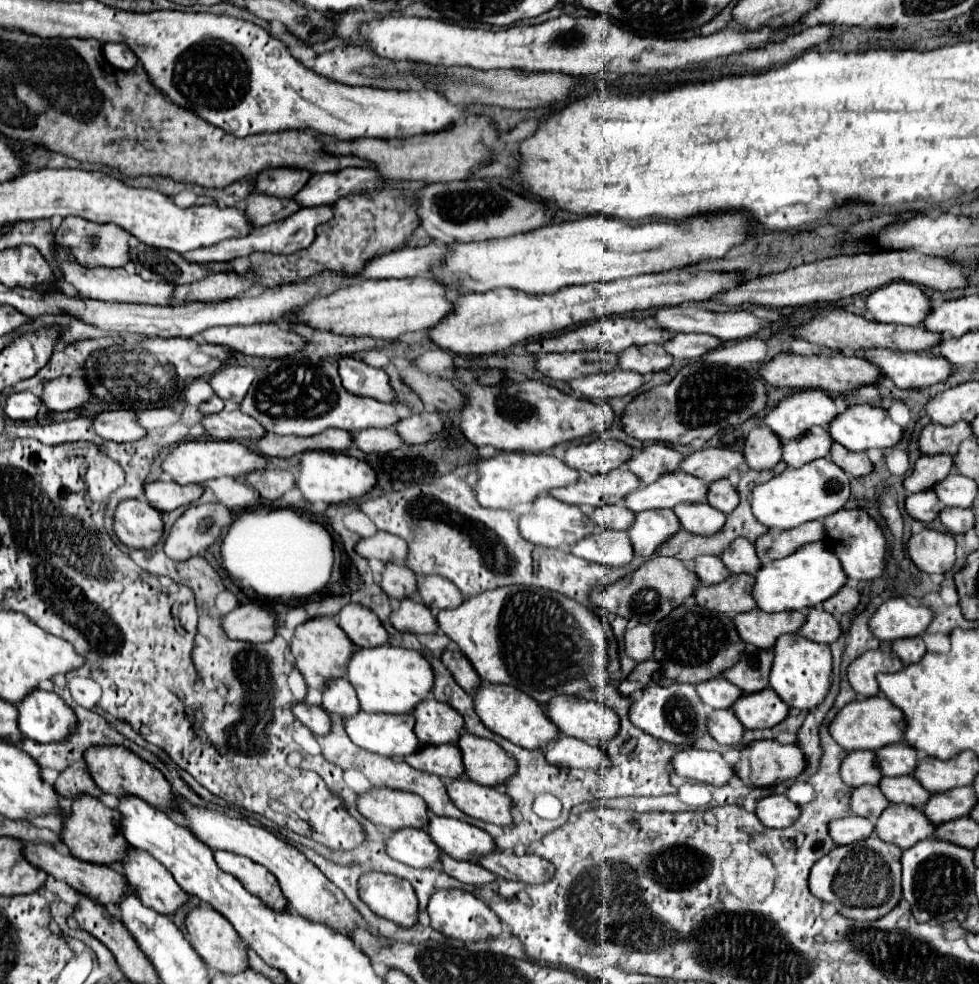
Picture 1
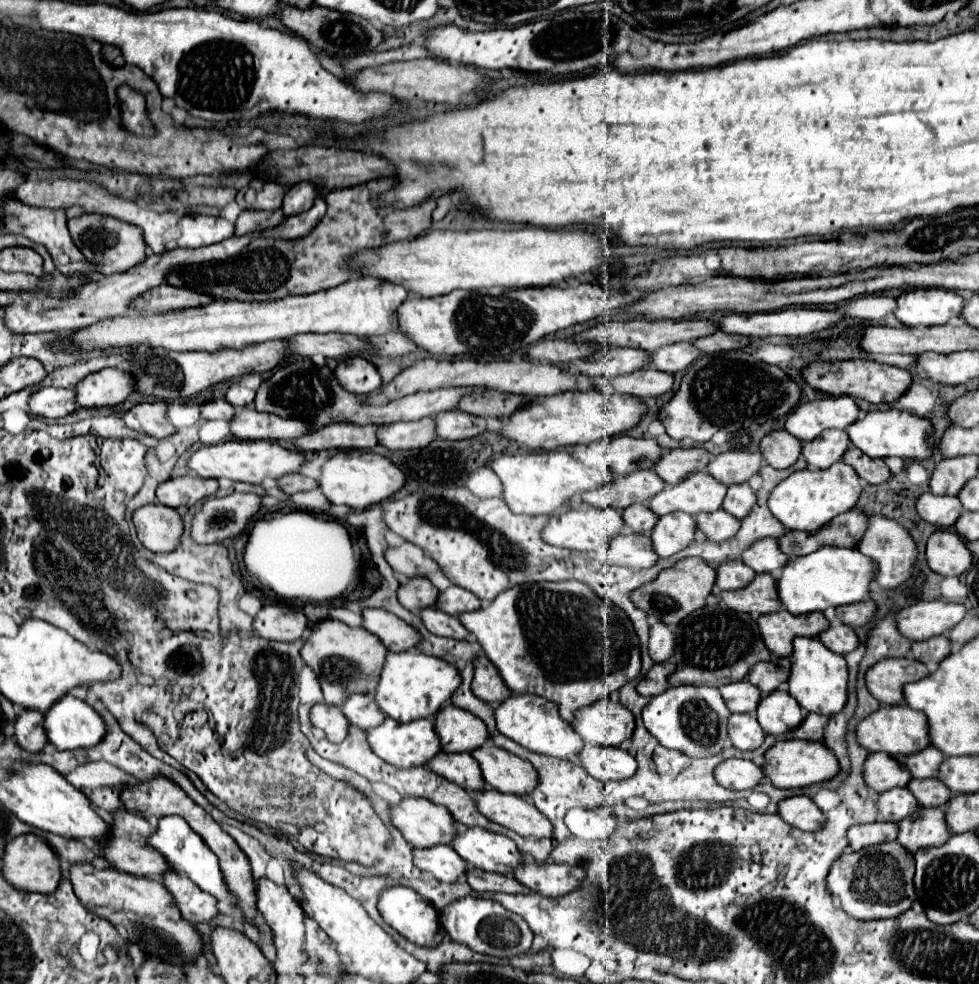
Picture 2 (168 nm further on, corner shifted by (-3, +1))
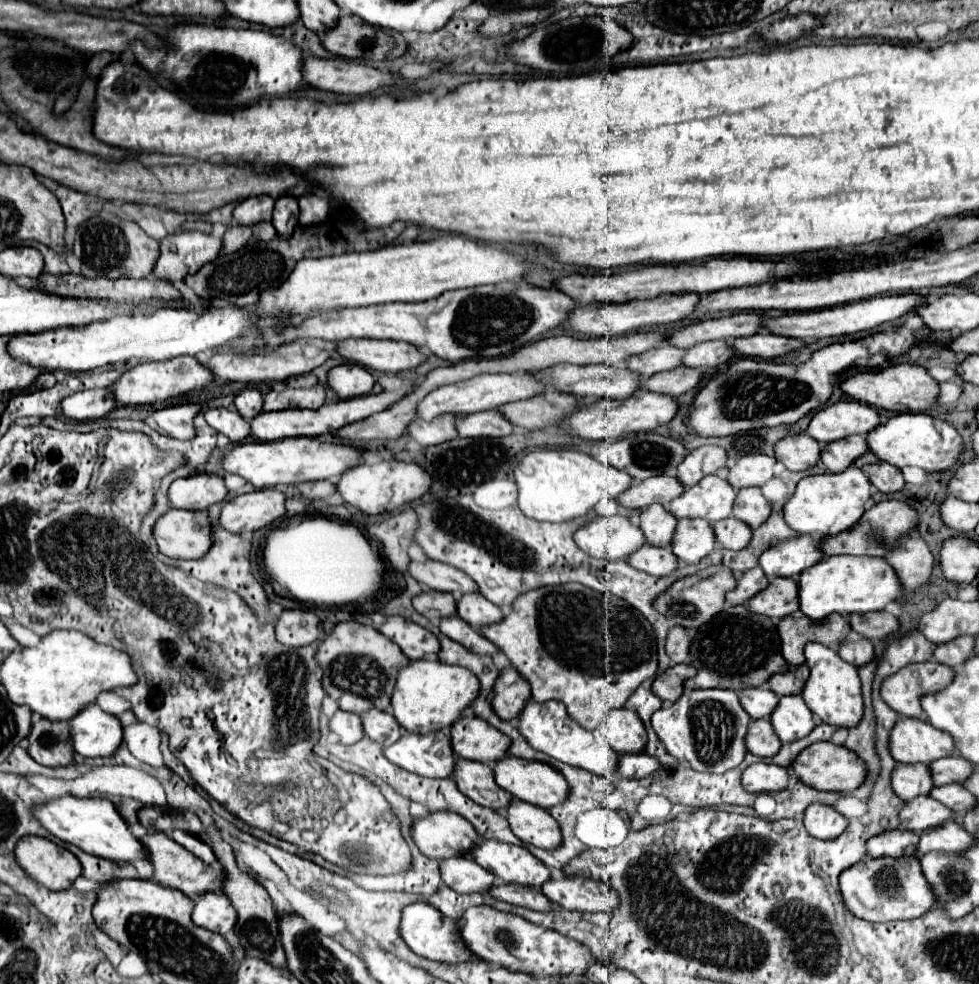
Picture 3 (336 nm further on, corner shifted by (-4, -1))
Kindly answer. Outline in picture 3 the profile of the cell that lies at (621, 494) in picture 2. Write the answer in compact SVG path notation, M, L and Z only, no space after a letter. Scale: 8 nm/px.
M653 476L643 482L635 482L625 494L621 494L619 504L627 508L647 508L649 504L669 504L685 492L685 486L673 476Z

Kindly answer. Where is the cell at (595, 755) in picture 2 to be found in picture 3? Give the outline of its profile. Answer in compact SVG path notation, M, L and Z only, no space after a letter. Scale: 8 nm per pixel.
M641 752L641 754L629 754L629 756L621 756L619 758L619 770L617 774L625 776L625 778L647 778L649 774L653 774L655 770L659 770L659 762L657 758Z

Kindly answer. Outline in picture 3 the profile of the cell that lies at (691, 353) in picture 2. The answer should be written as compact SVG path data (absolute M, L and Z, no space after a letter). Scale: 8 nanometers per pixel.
M713 340L703 342L685 352L683 366L697 366L697 368L715 368L719 364L729 362L731 358L737 358L739 352L729 346L725 340Z

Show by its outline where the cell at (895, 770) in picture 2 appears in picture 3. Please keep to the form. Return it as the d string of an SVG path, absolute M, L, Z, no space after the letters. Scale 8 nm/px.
M897 764L891 776L891 786L901 800L929 796L929 792L935 788L927 764Z

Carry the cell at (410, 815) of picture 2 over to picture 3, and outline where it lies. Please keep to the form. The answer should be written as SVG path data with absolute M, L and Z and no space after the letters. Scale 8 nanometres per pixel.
M433 812L427 818L415 820L411 832L413 832L413 842L419 846L419 850L425 856L435 858L435 860L445 860L451 856L463 856L481 842L481 836L471 826L471 822L467 822L465 818L461 818L459 814L453 814L453 812Z

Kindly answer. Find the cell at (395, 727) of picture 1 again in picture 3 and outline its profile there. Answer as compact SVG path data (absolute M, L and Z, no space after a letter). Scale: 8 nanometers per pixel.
M405 732L393 746L387 746L385 756L397 766L427 778L449 778L455 770L451 738L443 732L413 734Z

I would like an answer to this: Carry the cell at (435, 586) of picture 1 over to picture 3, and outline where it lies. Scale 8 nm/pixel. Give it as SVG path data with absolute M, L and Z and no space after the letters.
M465 594L457 602L457 614L475 630L481 630L483 626L497 624L503 620L503 610L489 602L483 594Z

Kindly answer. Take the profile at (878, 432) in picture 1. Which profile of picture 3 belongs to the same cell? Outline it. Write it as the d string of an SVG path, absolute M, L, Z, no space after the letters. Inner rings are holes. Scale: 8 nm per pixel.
M897 414L889 422L881 424L877 430L867 436L869 450L877 454L883 462L889 462L897 468L919 466L925 472L945 472L953 468L963 454L963 438L950 424L931 414ZM949 446L949 448L947 448Z

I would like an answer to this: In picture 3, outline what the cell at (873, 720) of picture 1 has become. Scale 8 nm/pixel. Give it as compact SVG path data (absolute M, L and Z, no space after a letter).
M901 718L891 730L891 754L901 764L931 764L955 754L953 738L925 720Z

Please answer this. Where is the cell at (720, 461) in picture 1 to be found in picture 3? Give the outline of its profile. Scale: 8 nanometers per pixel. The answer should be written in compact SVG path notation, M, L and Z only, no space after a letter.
M745 454L743 458L737 460L735 466L727 470L727 482L735 488L749 488L749 486L763 486L767 480L771 480L773 466L775 466L775 456L765 456L765 454Z

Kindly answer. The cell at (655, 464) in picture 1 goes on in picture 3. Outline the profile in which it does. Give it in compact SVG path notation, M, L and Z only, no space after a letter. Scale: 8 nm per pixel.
M701 446L691 450L681 466L677 468L677 478L689 488L701 482L709 474L719 474L727 468L727 452L721 446Z

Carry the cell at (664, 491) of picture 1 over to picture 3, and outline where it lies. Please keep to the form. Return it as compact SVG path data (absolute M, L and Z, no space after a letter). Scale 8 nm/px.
M727 468L719 474L705 476L697 486L669 504L675 518L703 518L711 524L729 518L737 490L727 482Z

